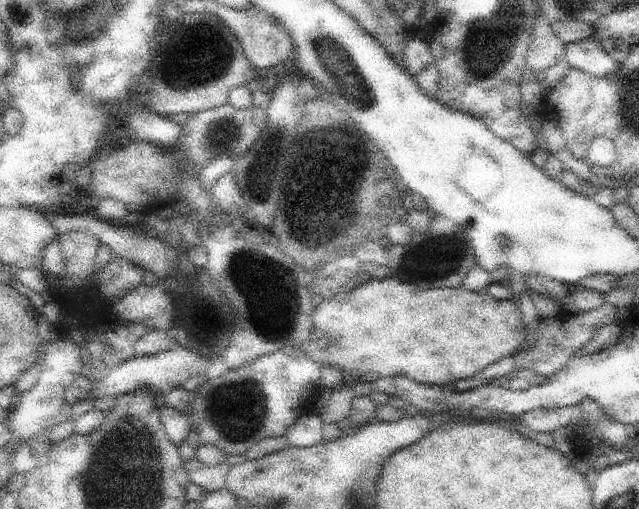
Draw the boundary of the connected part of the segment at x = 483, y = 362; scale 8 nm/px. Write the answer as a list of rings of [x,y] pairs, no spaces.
[[[393,276],[383,280],[371,278],[361,286],[353,286],[349,292],[339,290],[333,298],[315,304],[309,318],[313,322],[313,330],[301,350],[321,366],[339,368],[347,382],[355,380],[355,376],[361,378],[369,374],[371,382],[379,378],[405,376],[419,384],[449,386],[457,380],[469,380],[505,356],[513,356],[525,340],[525,324],[517,306],[517,298],[503,302],[491,298],[485,292],[471,292],[465,286],[453,290],[421,290],[415,284],[407,284]]]

